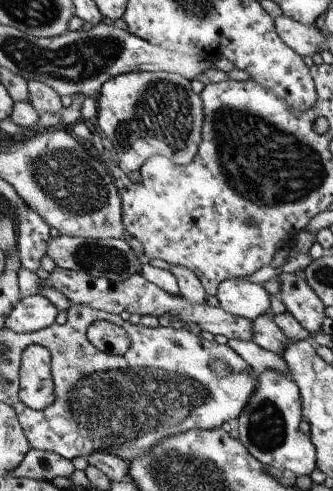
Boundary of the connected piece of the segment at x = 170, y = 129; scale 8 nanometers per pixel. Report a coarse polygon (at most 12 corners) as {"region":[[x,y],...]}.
{"region":[[129,72],[97,99],[99,130],[125,151],[158,138],[193,161],[204,103],[173,72]]}

